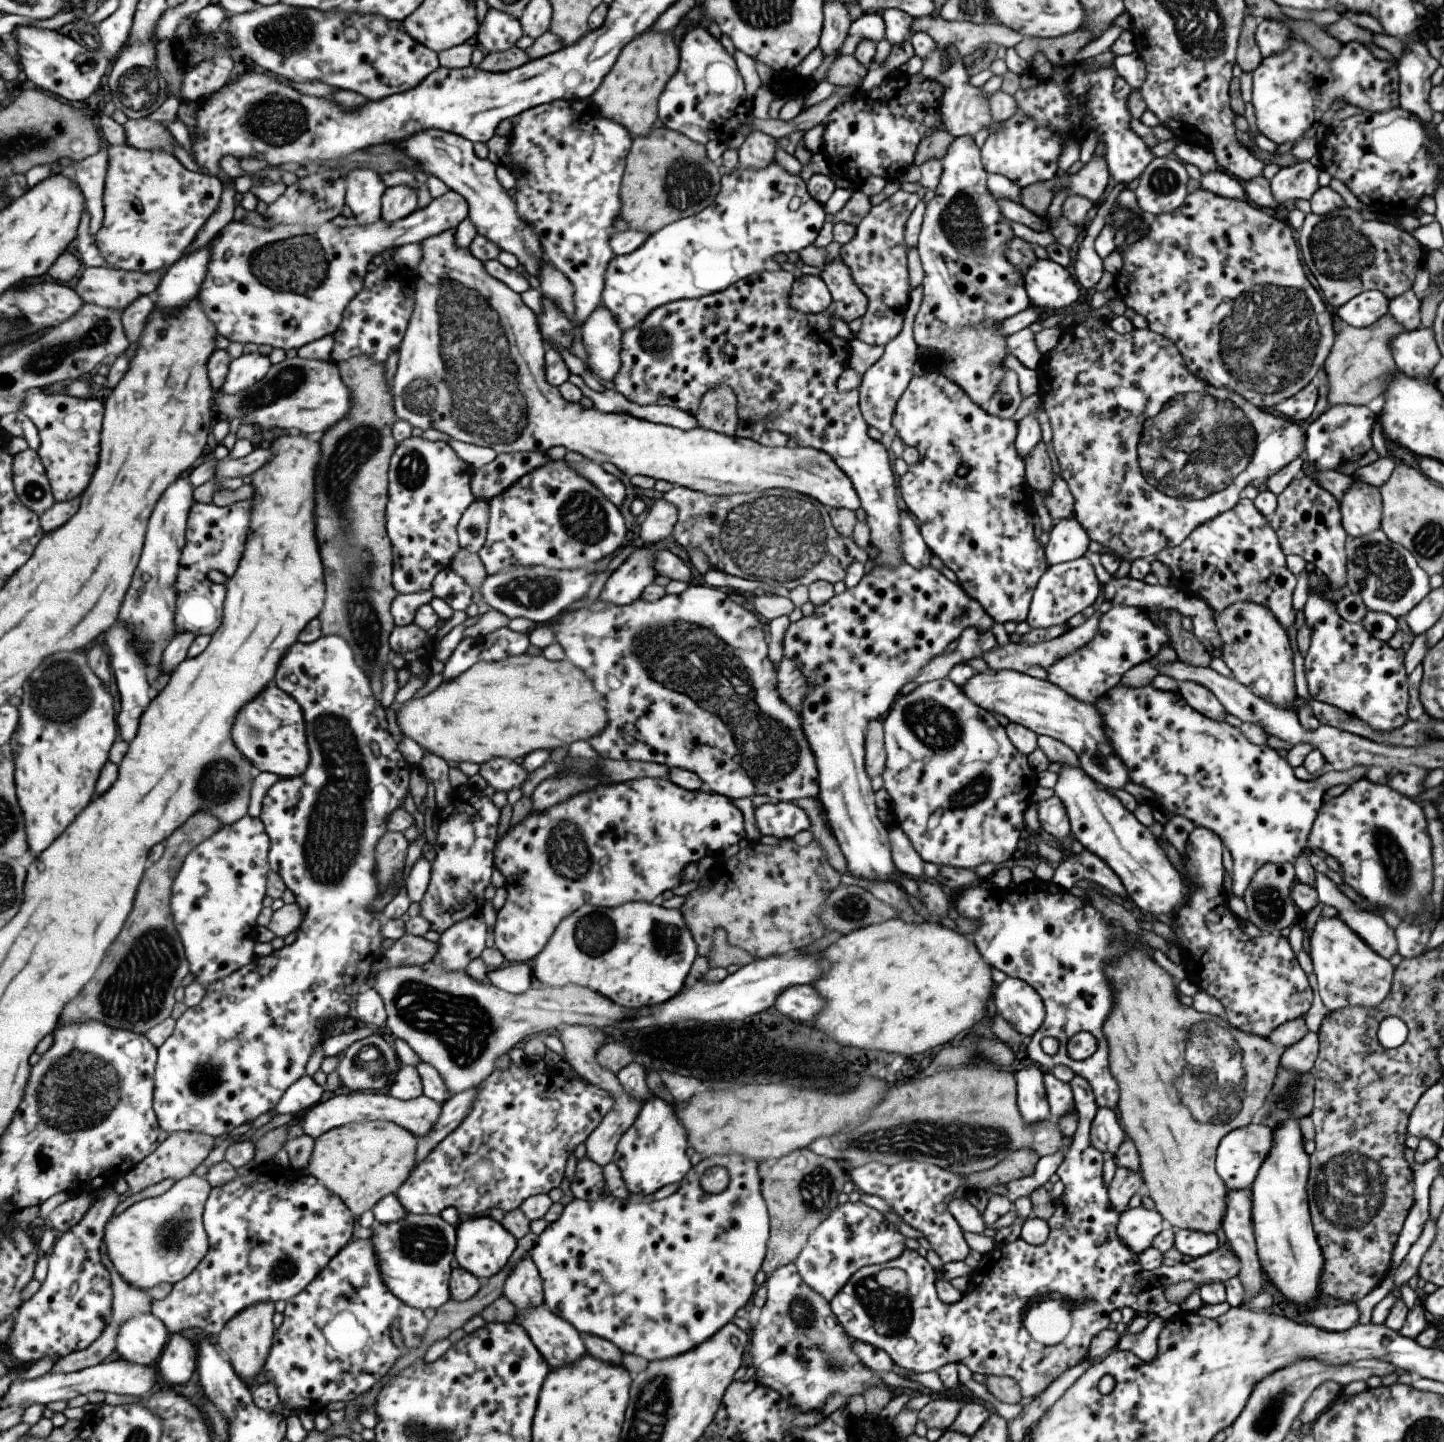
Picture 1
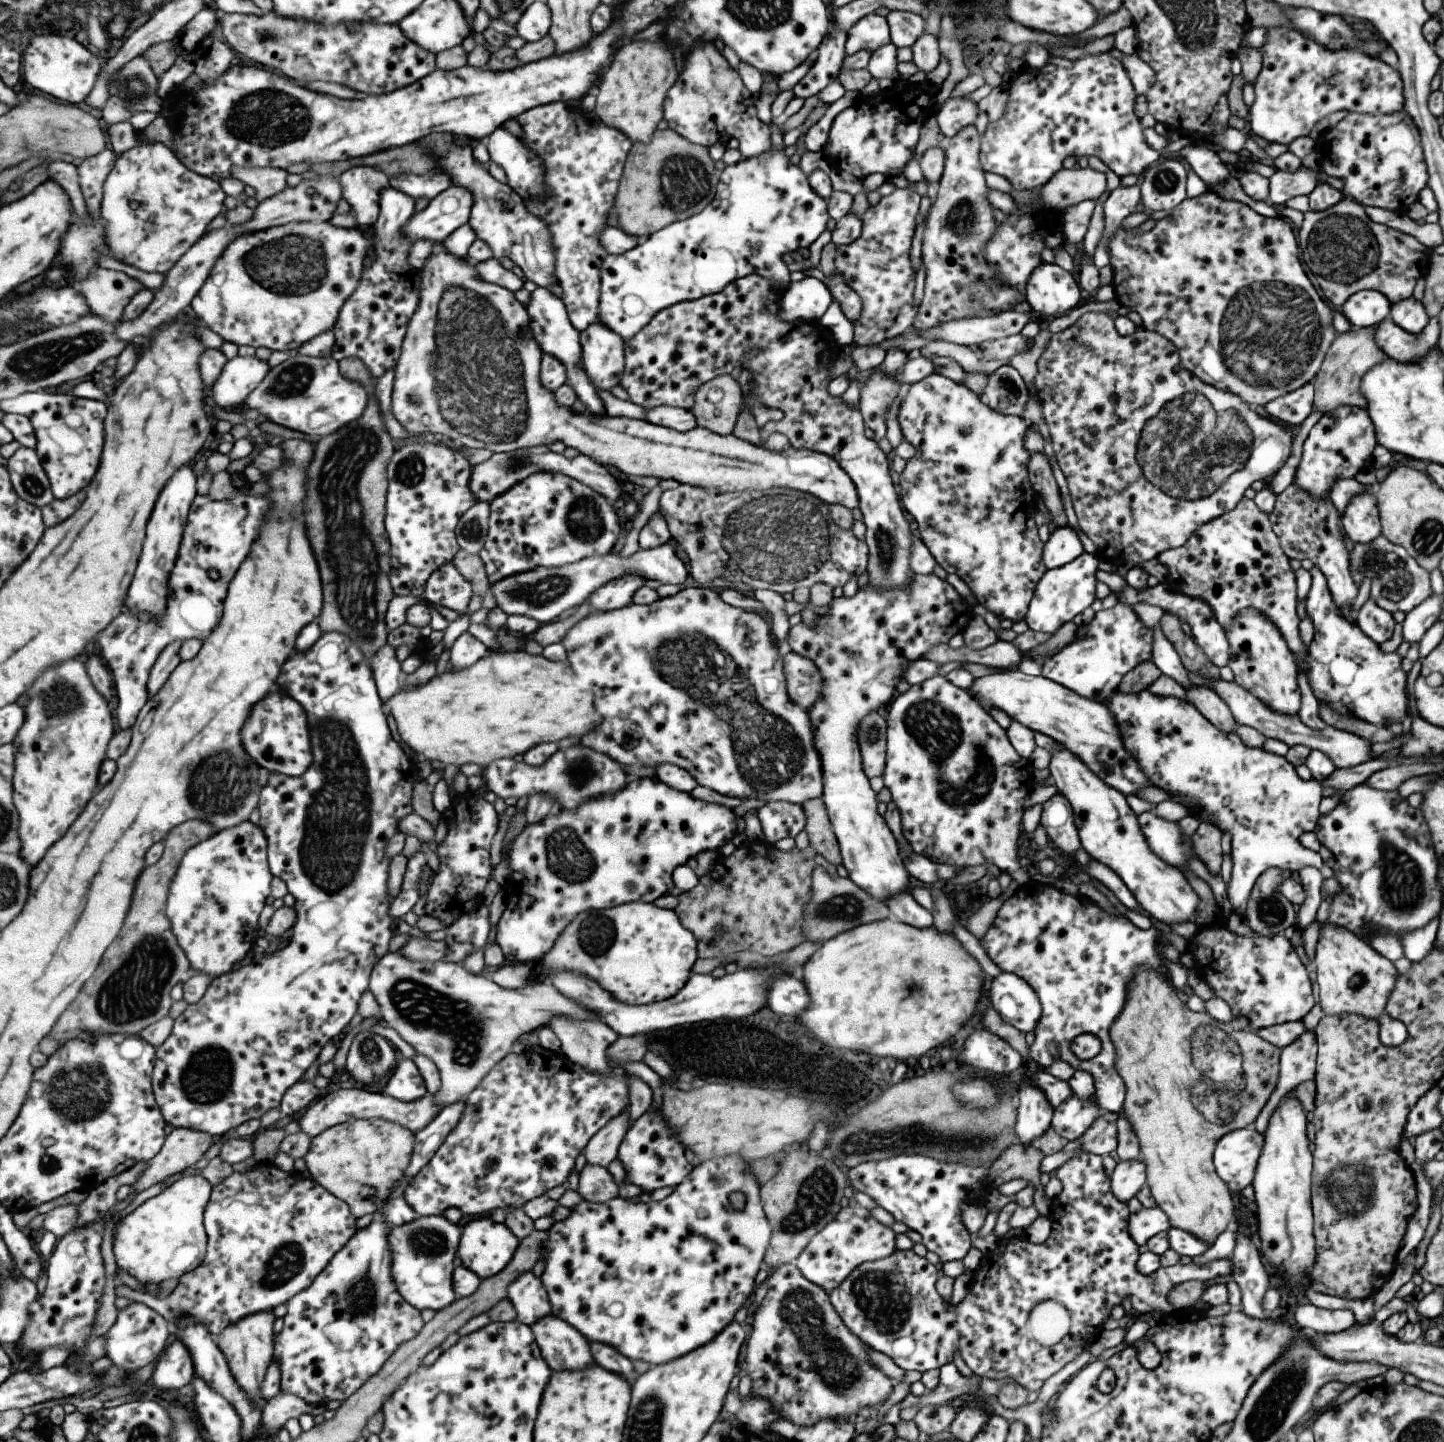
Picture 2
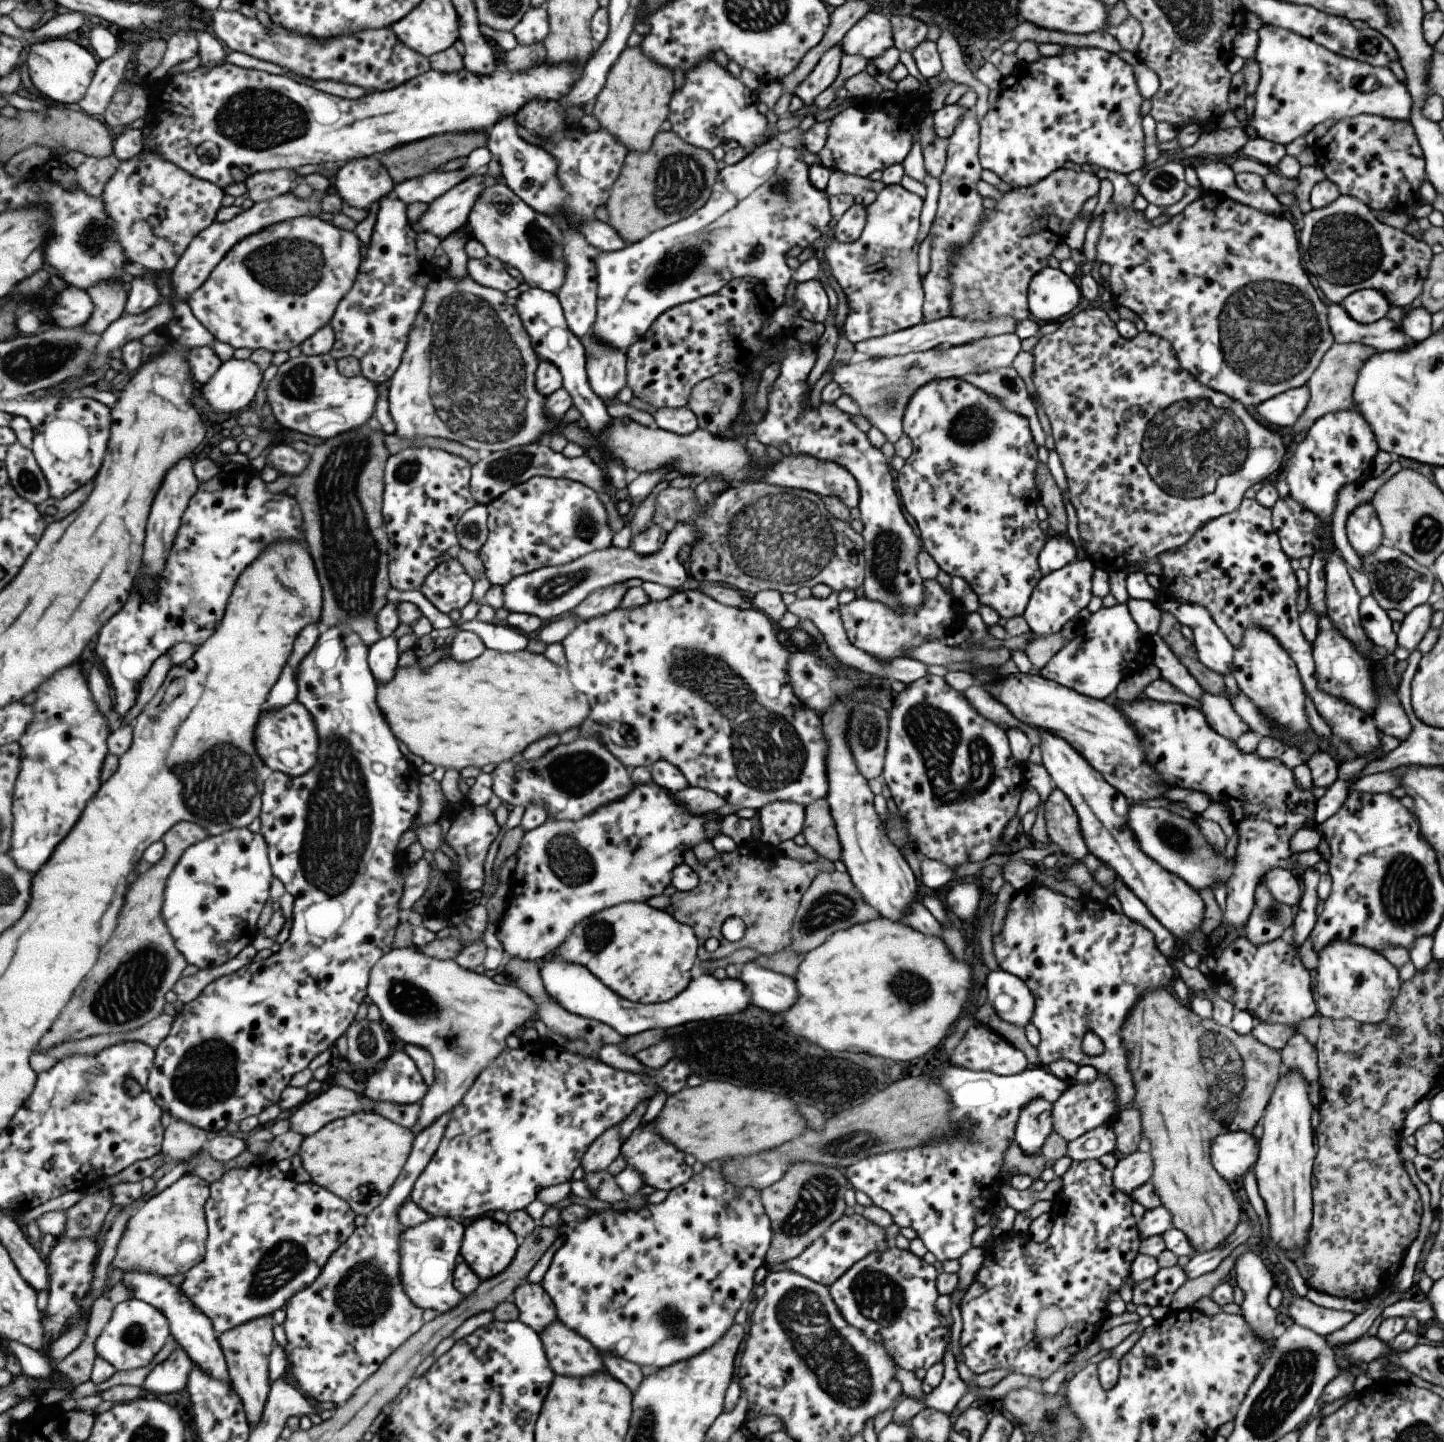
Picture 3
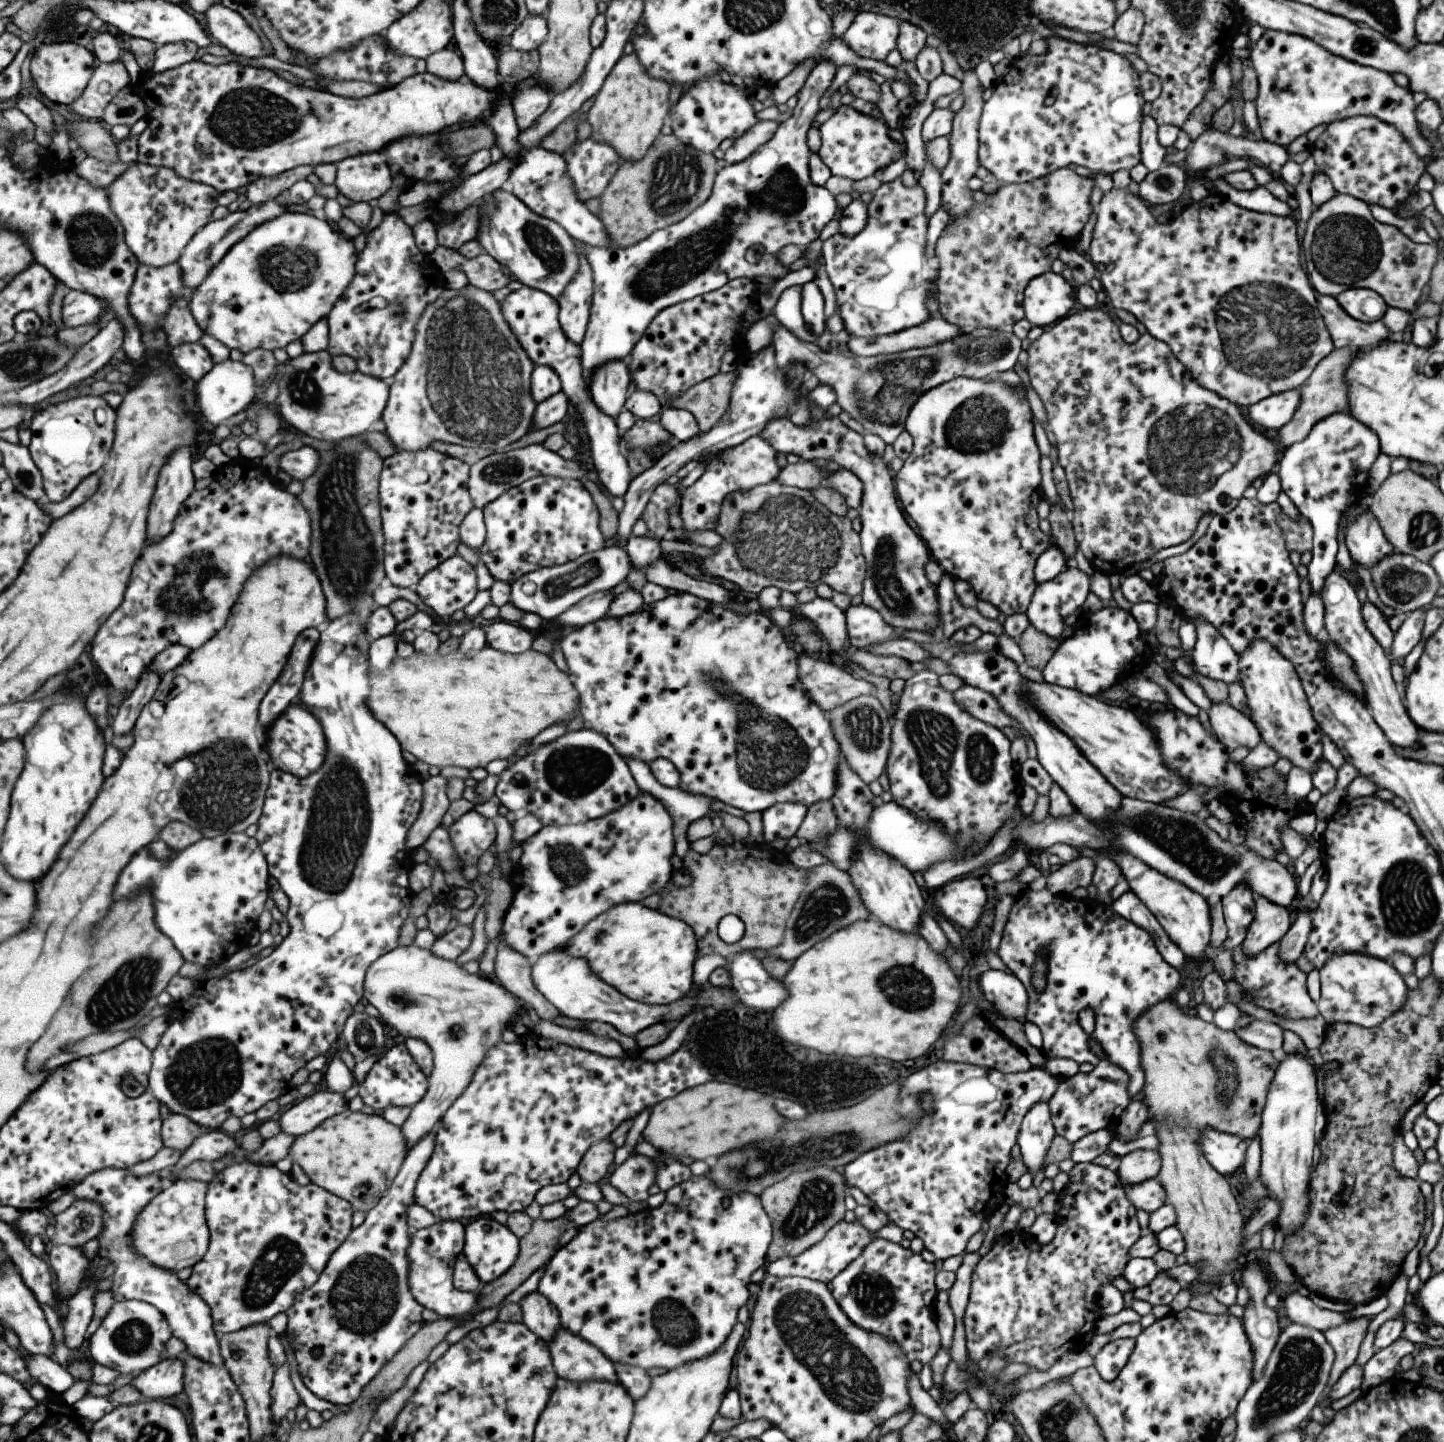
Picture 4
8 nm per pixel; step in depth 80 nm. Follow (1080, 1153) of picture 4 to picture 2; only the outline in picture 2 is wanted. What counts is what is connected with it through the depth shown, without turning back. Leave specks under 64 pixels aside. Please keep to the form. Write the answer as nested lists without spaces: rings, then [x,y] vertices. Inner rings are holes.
[[[1107,1111],[1099,1113],[1079,1138],[1067,1141],[1060,1151],[1041,1159],[1040,1174],[1045,1174],[1049,1169],[1056,1169],[1078,1152],[1090,1152],[1099,1156],[1113,1155],[1116,1150],[1116,1120],[1118,1117],[1117,1113]]]

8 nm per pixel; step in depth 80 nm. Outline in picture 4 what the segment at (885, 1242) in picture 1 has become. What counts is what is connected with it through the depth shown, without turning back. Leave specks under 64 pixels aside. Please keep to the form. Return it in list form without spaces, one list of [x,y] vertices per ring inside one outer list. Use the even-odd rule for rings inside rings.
[[[841,1219],[825,1233],[825,1236],[819,1242],[810,1246],[801,1254],[794,1257],[781,1257],[773,1262],[767,1262],[764,1267],[765,1275],[776,1276],[777,1278],[784,1276],[805,1277],[812,1281],[827,1284],[854,1258],[857,1258],[873,1239],[877,1239],[874,1232],[867,1230],[857,1219],[852,1222],[845,1222]]]

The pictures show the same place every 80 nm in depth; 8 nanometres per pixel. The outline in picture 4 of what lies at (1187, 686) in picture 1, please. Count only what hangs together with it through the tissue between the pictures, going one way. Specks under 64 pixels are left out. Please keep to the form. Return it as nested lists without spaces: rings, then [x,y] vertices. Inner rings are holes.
[[[1227,700],[1210,703],[1206,712],[1212,733],[1226,746],[1230,753],[1237,745],[1246,745],[1250,750],[1261,740],[1259,731],[1248,716],[1234,709]]]

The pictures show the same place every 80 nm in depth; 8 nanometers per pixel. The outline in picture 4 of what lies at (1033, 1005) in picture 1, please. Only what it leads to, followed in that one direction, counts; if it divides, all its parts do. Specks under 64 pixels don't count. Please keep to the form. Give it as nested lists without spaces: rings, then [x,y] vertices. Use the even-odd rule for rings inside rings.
[[[988,969],[976,980],[980,994],[1001,1018],[1023,1018],[1028,996],[1025,987],[1013,974]]]

